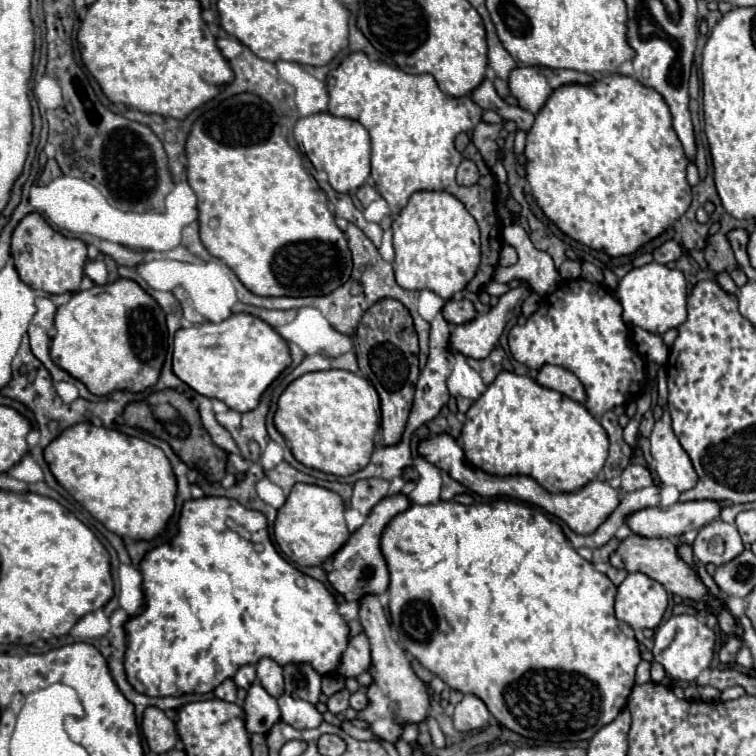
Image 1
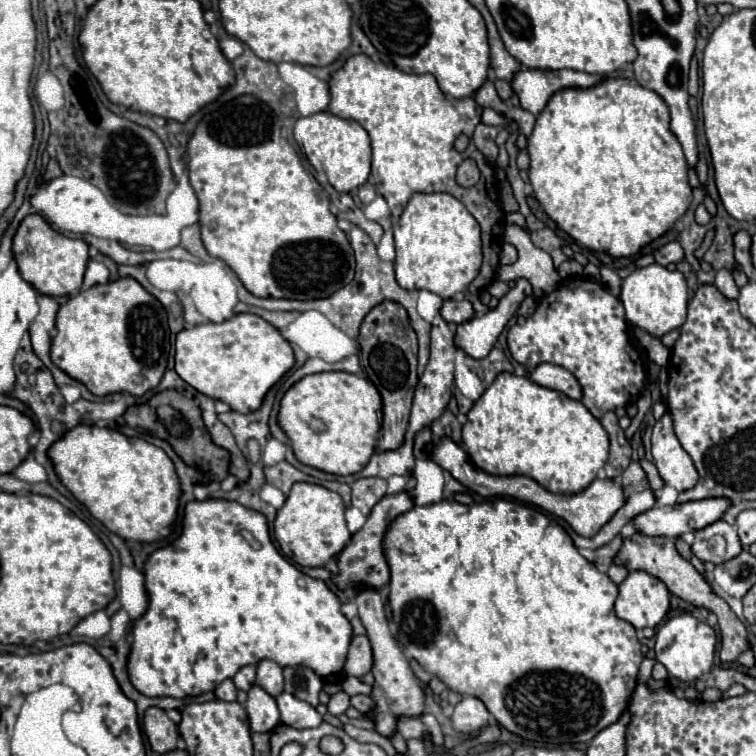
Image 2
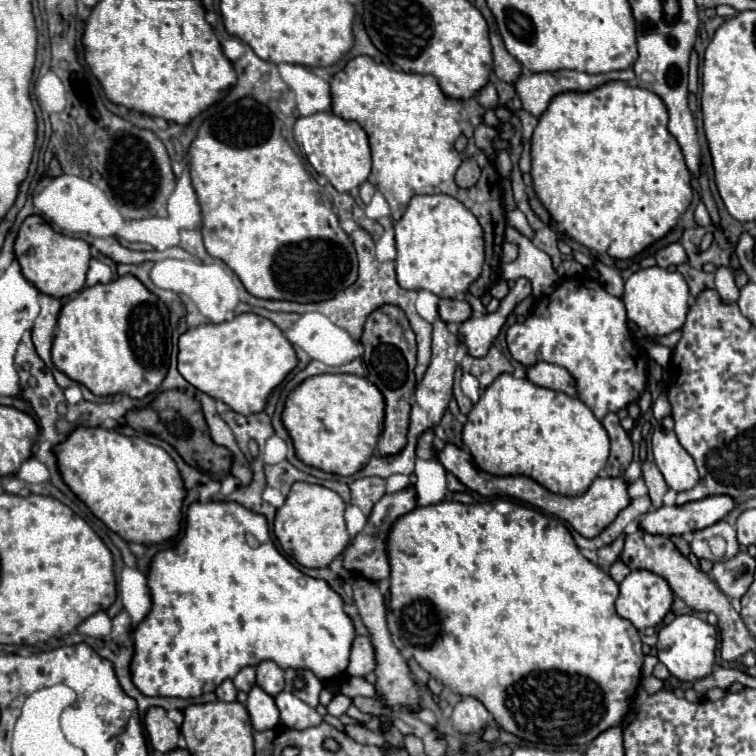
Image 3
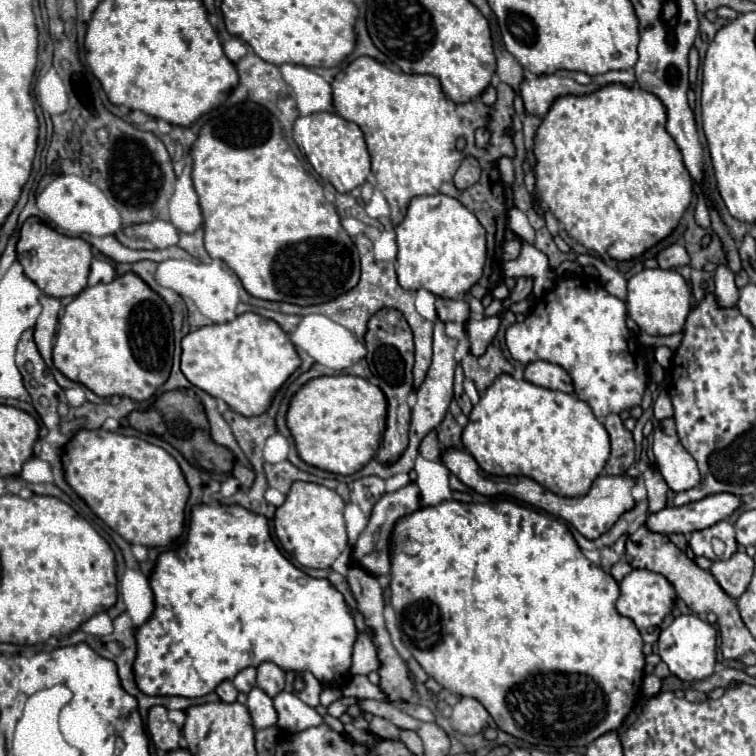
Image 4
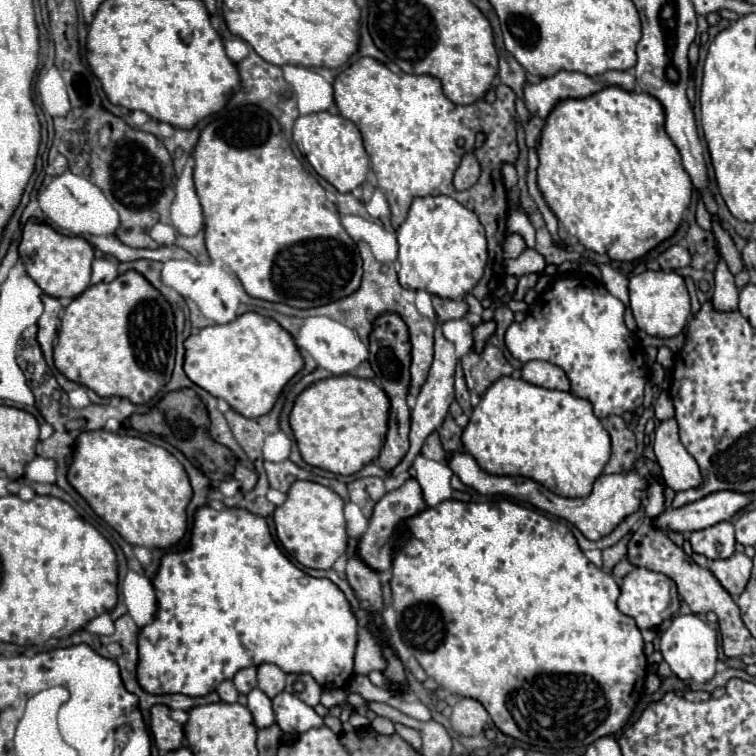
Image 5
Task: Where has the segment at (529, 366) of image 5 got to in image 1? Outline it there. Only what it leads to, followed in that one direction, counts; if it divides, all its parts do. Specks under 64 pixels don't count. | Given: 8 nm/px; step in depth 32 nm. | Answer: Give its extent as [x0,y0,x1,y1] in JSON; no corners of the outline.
[534,364,584,402]

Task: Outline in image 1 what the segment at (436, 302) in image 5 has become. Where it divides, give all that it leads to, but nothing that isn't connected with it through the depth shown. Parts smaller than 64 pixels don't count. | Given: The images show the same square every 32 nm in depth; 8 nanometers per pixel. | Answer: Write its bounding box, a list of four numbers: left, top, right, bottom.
[442,300,476,324]

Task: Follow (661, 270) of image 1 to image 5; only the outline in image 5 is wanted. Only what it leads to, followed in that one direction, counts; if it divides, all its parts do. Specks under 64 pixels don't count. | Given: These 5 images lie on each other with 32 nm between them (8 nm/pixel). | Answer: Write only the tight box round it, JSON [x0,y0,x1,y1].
[630,270,690,338]

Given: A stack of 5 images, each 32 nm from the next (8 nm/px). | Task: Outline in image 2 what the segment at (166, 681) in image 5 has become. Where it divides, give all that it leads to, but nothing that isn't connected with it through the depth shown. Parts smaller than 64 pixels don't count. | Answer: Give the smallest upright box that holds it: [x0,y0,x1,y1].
[128,500,352,698]

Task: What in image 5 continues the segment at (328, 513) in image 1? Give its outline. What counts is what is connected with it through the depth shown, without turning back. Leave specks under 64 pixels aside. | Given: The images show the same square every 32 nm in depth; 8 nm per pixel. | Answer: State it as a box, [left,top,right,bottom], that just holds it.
[274,480,346,568]

